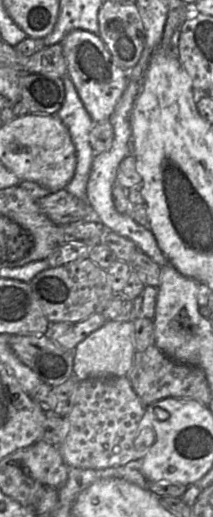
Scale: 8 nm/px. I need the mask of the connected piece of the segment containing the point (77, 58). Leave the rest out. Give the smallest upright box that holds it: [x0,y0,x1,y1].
[60,30,128,122]

